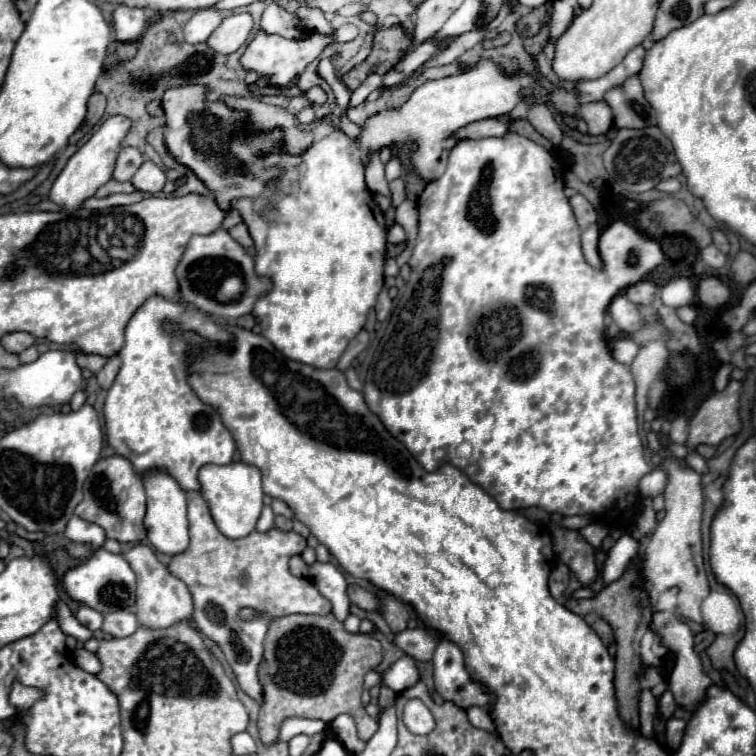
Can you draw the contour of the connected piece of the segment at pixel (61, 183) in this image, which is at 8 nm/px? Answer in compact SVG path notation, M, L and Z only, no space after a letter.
M109 116L99 130L69 158L69 162L65 164L63 172L57 176L57 180L53 182L53 188L49 192L49 200L61 204L65 210L73 212L81 206L81 202L89 196L93 196L97 192L97 188L101 188L103 184L107 184L113 176L113 168L115 168L115 160L117 154L121 150L121 142L125 140L127 132L131 128L131 120L125 116Z

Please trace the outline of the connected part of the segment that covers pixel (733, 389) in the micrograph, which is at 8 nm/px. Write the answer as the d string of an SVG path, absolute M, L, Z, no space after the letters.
M729 380L723 392L711 394L693 414L689 422L687 446L695 448L699 444L717 446L723 438L739 432L741 422L737 416L737 396L741 392L741 382Z

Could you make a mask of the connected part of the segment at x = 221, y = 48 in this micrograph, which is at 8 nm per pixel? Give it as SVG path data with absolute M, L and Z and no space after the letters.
M247 12L227 16L209 36L207 44L219 54L233 54L237 52L253 32L253 18Z

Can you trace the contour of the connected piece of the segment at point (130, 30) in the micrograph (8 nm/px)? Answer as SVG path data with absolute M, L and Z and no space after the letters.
M117 6L113 12L113 28L115 28L115 40L123 44L139 42L139 34L145 32L147 16L143 8L129 8L129 6Z

